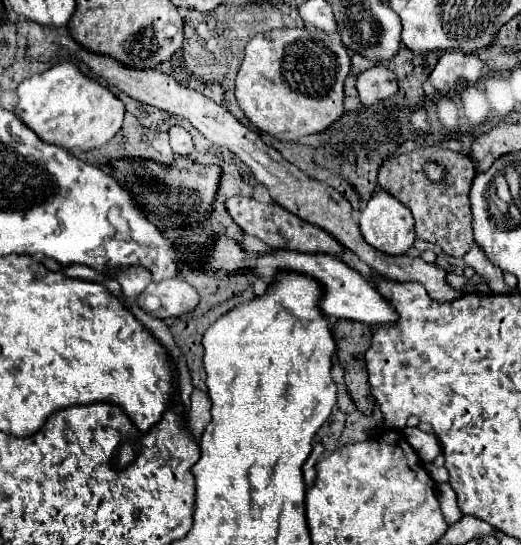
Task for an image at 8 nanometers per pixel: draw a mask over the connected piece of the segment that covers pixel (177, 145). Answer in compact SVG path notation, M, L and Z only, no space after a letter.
M181 126L169 128L169 140L171 140L173 152L177 152L177 154L189 154L193 150L191 134L185 128L181 128Z

